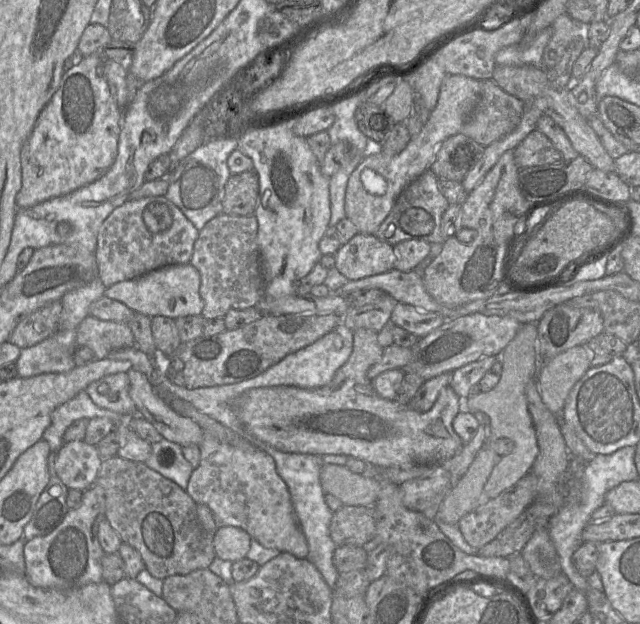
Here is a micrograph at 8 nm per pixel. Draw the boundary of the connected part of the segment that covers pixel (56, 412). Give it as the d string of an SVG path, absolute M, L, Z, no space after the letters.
M82 390L52 411L51 423L45 429L43 439L48 442L52 452L58 452L65 443L63 435L71 423L82 418L92 419L95 417L107 417L115 424L129 418L97 406L86 390Z

